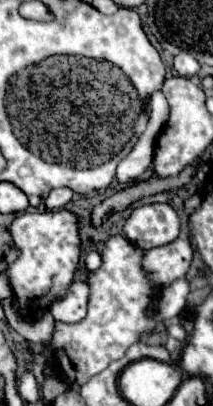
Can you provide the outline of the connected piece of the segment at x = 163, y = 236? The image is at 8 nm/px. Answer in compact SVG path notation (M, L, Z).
M168 203L136 207L124 223L124 235L140 249L168 245L180 235L178 213Z

